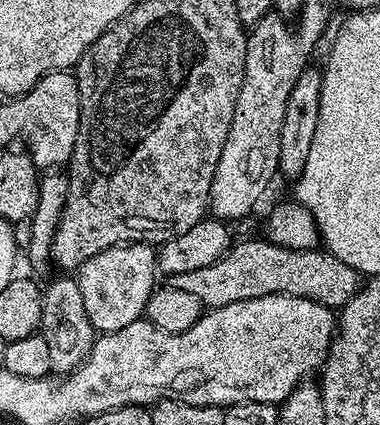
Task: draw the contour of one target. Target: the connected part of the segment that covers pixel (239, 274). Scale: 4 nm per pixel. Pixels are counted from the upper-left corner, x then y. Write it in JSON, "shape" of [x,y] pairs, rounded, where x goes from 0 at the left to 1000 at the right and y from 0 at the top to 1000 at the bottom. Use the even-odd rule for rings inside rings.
{"shape":[[[703,560],[624,569],[563,624],[511,633],[511,642],[450,649],[450,673],[511,689],[529,725],[592,722],[616,708],[658,708],[703,694],[763,694],[832,706],[876,727],[892,727],[937,694],[947,678],[947,647],[905,614],[839,584],[771,588],[708,572]]]}

